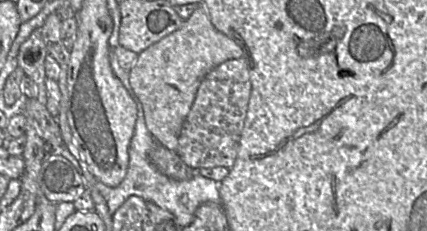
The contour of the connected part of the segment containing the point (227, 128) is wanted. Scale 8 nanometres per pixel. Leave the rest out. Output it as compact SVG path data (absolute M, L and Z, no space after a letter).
M244 57L227 60L204 77L178 140L177 152L186 165L194 170L211 167L230 169L233 166L240 145L251 89L248 62Z

